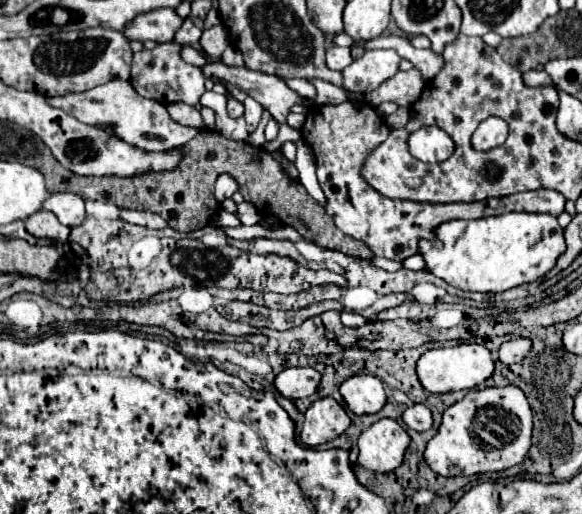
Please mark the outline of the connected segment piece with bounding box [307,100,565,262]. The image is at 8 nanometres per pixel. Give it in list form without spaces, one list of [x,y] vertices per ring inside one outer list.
[[[341,102],[319,106],[313,104],[307,114],[307,144],[317,158],[317,176],[325,192],[325,212],[335,220],[337,228],[345,234],[363,240],[375,256],[391,260],[405,260],[419,252],[419,240],[435,240],[435,230],[449,220],[475,220],[483,216],[503,212],[549,212],[559,216],[565,210],[565,196],[555,190],[531,190],[511,194],[507,198],[489,198],[471,204],[427,204],[409,200],[391,200],[377,194],[359,174],[365,154],[379,146],[387,136],[389,128],[385,120],[367,102]]]

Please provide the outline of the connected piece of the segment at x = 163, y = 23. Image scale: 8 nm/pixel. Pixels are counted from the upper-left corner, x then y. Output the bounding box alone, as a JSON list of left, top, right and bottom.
[123,8,183,42]

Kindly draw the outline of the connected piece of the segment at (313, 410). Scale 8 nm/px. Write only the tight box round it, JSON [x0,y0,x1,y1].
[301,398,351,448]

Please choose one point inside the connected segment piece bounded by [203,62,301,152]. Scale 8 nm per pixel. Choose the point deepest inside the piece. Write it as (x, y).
(271, 92)

